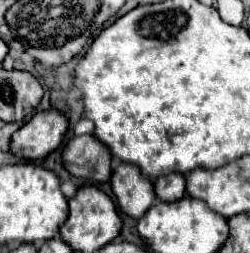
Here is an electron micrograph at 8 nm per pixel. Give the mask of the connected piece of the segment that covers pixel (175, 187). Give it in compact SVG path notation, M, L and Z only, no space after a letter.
M167 174L165 178L155 178L153 190L161 202L177 202L185 196L185 178L181 174Z

